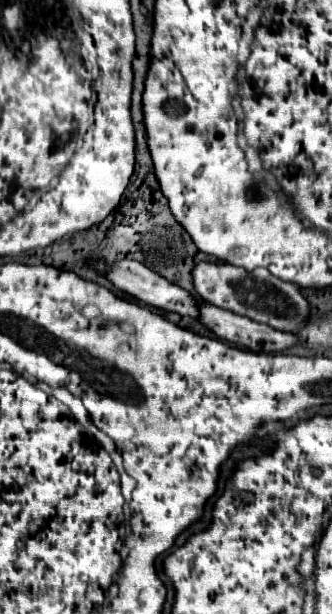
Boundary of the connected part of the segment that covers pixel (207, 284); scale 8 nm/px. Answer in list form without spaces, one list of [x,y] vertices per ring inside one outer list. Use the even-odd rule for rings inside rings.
[[[200,261],[192,269],[194,279],[194,291],[202,301],[214,303],[216,307],[234,311],[238,315],[246,315],[248,319],[254,319],[258,323],[270,325],[280,331],[296,331],[304,325],[308,315],[308,303],[302,297],[300,289],[294,287],[294,283],[286,283],[266,269],[254,269],[246,271],[242,267],[234,267],[230,263],[210,263]]]

